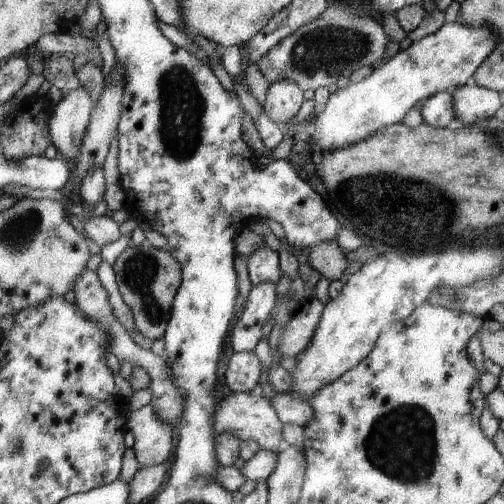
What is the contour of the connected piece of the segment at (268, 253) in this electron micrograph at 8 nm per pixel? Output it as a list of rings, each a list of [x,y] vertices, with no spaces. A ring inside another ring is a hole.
[[[266,246],[257,249],[248,257],[248,274],[253,286],[262,283],[277,285],[283,278],[278,268],[278,251]]]

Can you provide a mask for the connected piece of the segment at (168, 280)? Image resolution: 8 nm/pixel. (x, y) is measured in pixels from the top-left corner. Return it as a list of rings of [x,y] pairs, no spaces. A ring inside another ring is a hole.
[[[148,240],[139,246],[130,244],[113,264],[120,294],[132,311],[134,326],[151,341],[166,334],[171,306],[182,286],[182,266],[168,251],[157,249]]]

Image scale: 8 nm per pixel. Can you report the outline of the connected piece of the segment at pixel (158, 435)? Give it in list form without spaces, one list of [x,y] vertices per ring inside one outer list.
[[[150,404],[128,412],[125,423],[134,435],[133,450],[141,467],[161,465],[170,458],[174,430],[156,416]]]

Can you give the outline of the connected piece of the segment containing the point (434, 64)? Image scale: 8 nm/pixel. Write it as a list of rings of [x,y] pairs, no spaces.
[[[446,23],[440,31],[428,35],[425,38],[414,41],[410,47],[398,51],[394,57],[375,68],[367,78],[357,83],[350,83],[346,88],[338,89],[329,96],[324,110],[316,116],[313,123],[318,132],[318,138],[314,141],[307,140],[312,144],[316,142],[313,150],[320,153],[339,151],[346,147],[351,147],[354,143],[368,139],[372,135],[383,131],[386,127],[399,123],[406,116],[406,113],[420,100],[430,99],[431,96],[438,95],[439,92],[448,91],[451,93],[456,87],[463,87],[472,81],[472,76],[482,66],[484,59],[495,50],[495,46],[500,42],[492,31],[484,28],[473,27],[472,25],[456,23]]]

